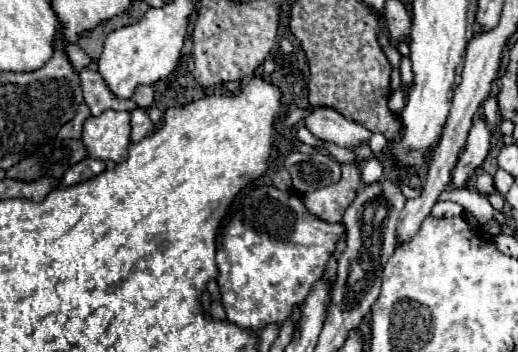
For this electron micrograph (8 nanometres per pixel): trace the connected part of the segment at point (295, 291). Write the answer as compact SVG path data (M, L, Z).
M267 184L247 188L233 206L217 248L217 284L227 320L249 332L259 332L267 324L277 324L281 328L283 322L291 318L293 308L301 308L313 284L321 280L325 262L335 252L335 242L339 238L345 238L343 224L331 224L313 216L295 192L283 192Z

